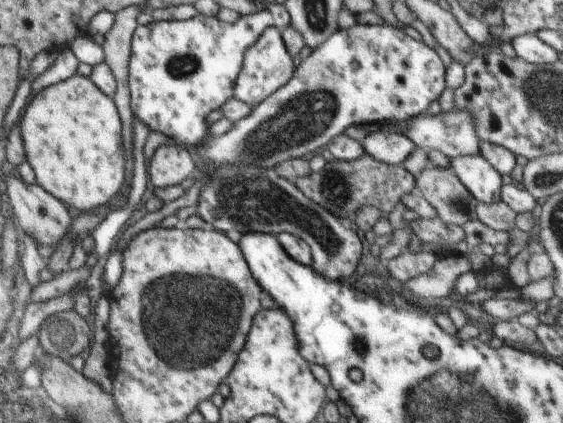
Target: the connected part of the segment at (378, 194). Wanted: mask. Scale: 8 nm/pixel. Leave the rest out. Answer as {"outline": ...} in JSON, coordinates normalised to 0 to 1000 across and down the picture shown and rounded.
{"outline":[[[648,364],[625,381],[595,376],[579,383],[568,407],[522,423],[519,437],[526,437],[547,470],[575,489],[577,499],[586,499],[606,522],[622,525],[648,487],[693,506],[718,461],[739,452],[741,428],[716,392],[682,388]]]}

